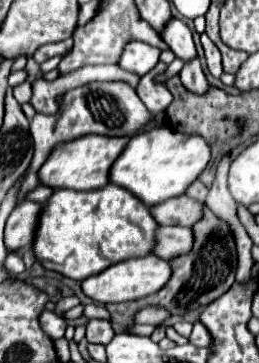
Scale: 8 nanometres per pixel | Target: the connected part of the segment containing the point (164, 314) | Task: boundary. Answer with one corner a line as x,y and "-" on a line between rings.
148,305
146,309
142,309
138,315
134,315
136,323
148,323
148,325
160,325
162,321
166,321
170,317
170,311
162,309
162,307
154,307
154,305

